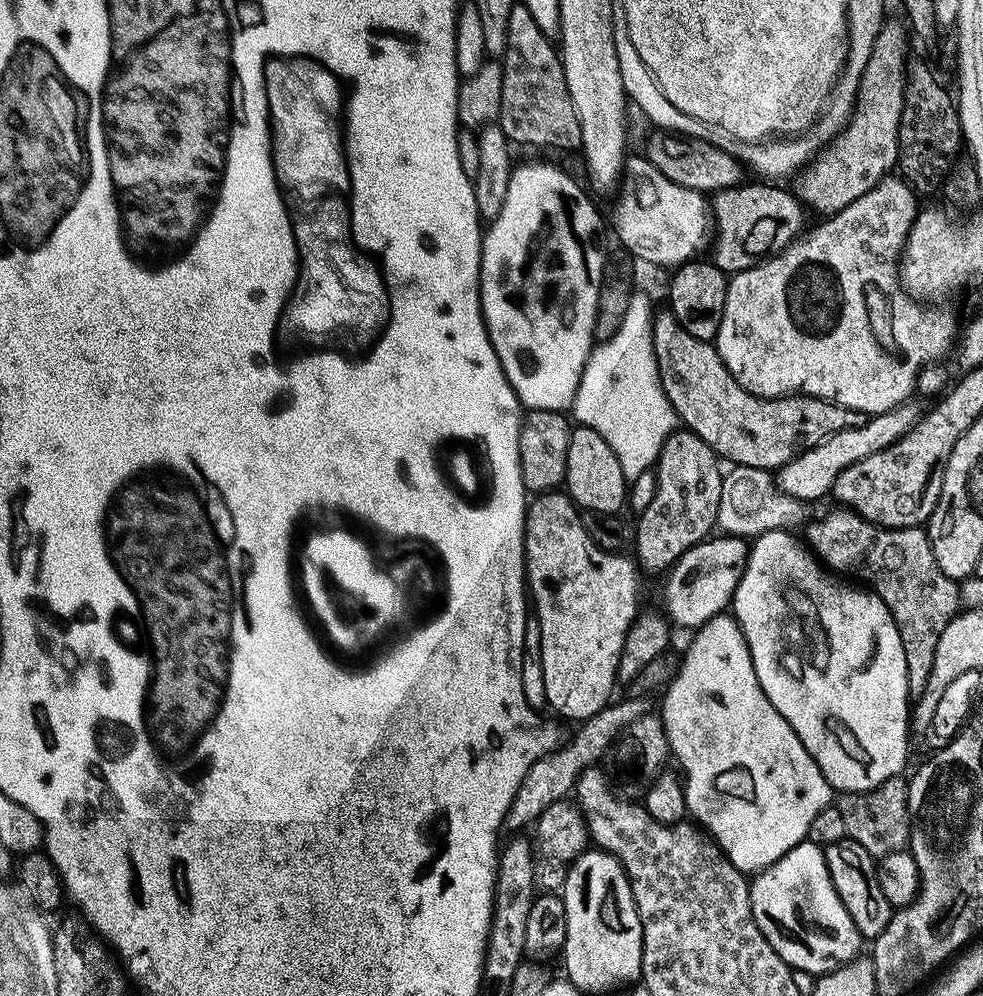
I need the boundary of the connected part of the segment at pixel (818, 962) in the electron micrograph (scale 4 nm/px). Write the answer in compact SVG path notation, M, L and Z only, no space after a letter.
M807 839L794 846L778 862L751 877L748 894L758 930L789 968L817 977L861 955L861 934L834 890L821 845Z

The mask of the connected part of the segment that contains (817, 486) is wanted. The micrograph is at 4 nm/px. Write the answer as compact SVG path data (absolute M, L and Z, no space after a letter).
M905 402L899 408L892 408L881 416L865 419L858 428L845 428L823 442L817 442L811 448L801 451L790 463L785 464L778 472L778 488L795 500L809 502L820 500L831 493L834 482L842 470L846 470L854 462L874 454L878 450L888 448L896 440L902 439L915 424L922 419L922 408L913 402Z

